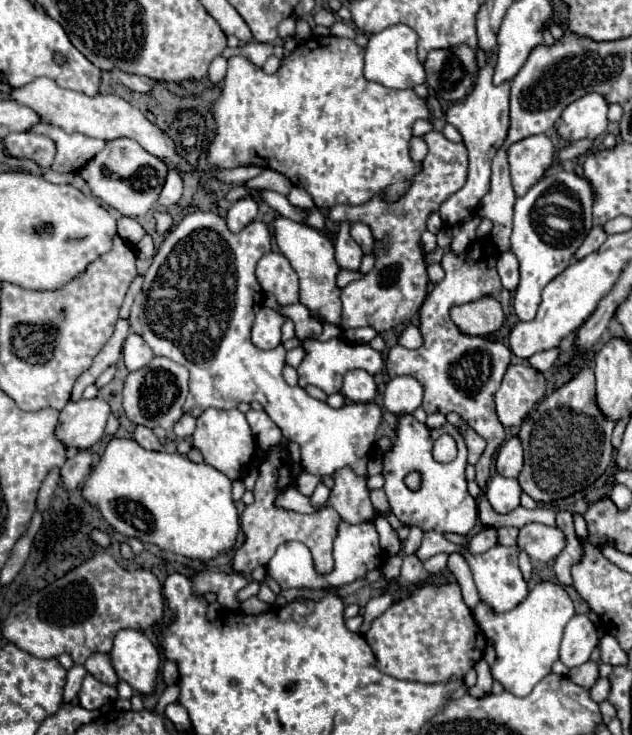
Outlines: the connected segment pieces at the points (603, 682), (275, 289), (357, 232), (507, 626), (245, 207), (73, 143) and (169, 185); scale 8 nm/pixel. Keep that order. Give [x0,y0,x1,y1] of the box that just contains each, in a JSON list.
[[593,678,609,704],[257,252,299,306],[351,222,373,252],[473,582,575,696],[227,196,259,232],[37,124,105,172],[159,170,183,208]]

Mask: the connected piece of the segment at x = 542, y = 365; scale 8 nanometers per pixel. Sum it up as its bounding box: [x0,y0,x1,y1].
[529,348,559,372]

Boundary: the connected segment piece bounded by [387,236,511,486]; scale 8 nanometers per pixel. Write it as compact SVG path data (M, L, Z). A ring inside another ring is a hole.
M481 238L473 242L465 254L455 256L447 252L441 260L445 270L445 278L441 284L433 288L421 308L421 334L423 346L417 350L407 350L403 346L393 346L387 356L387 370L389 376L395 374L411 374L423 386L423 410L431 412L457 412L477 434L481 434L487 442L487 448L477 462L477 484L485 486L487 476L491 474L491 460L497 448L505 440L505 430L497 420L493 396L501 386L505 368L511 360L511 350L499 342L491 342L479 336L465 336L455 328L453 320L449 318L449 308L455 304L465 304L471 300L479 300L481 296L497 296L501 292L501 282L497 276L497 254L499 250L493 248L493 240Z

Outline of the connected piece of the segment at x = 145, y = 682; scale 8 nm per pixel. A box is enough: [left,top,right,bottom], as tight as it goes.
[109,628,159,694]

